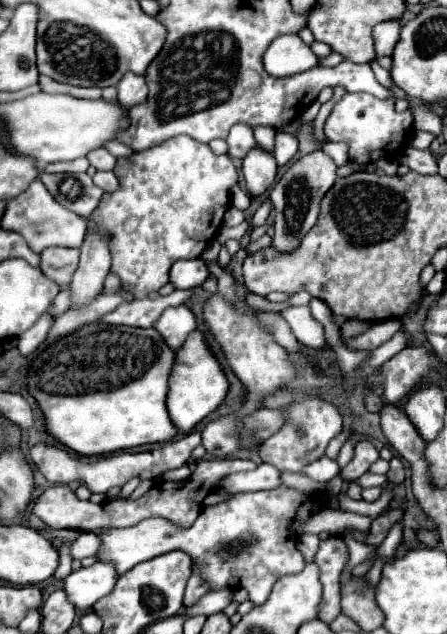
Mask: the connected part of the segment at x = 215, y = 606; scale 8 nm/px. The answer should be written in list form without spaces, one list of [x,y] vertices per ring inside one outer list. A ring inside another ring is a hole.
[[[230,588],[214,590],[214,592],[206,594],[206,598],[200,598],[200,600],[192,606],[192,610],[182,610],[180,614],[182,614],[182,616],[196,616],[196,614],[210,616],[210,614],[222,612],[222,610],[232,602],[232,594],[234,594],[234,590],[230,590]]]

